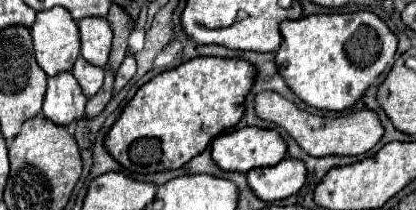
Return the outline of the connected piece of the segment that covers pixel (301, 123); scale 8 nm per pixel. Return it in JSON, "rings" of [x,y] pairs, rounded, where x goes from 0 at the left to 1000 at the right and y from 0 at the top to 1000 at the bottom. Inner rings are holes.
{"rings":[[[632,433],[632,443],[613,452],[608,510],[613,510],[618,557],[680,605],[714,671],[714,690],[728,719],[748,729],[752,748],[868,738],[868,729],[882,729],[921,643],[921,605],[916,605],[906,548],[887,519],[834,538],[820,557],[767,557],[767,548],[748,548],[738,529],[714,519],[700,481],[680,471],[666,443],[651,443],[651,433]]]}

